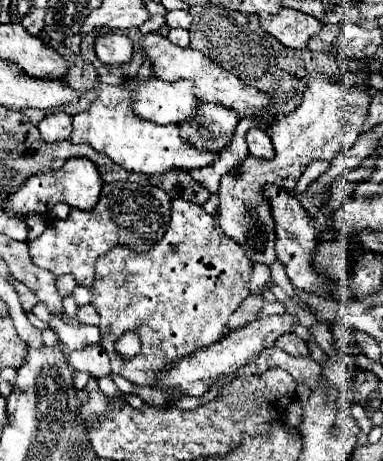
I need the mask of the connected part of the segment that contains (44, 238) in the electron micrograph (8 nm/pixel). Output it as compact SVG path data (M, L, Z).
M116 181L102 185L100 201L94 209L70 209L70 215L66 219L54 219L40 237L28 239L26 243L36 267L52 271L56 277L68 273L76 279L76 285L92 287L94 263L102 253L110 251L116 245L126 245L134 251L146 251L164 237L168 223L170 197L166 191L152 185Z

